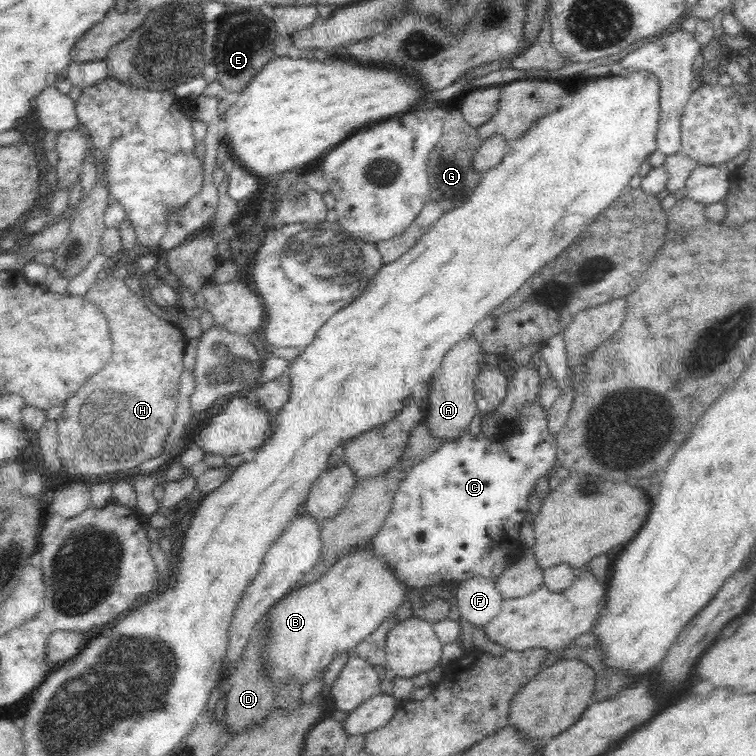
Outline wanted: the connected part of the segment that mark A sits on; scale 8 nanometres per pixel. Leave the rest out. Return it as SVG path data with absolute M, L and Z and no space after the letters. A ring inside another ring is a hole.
M468 336L460 340L444 355L440 370L434 374L434 380L428 385L427 416L424 421L430 433L439 440L458 439L469 432L468 426L477 411L474 383L483 365L480 361L483 354L480 341L476 340L476 337Z

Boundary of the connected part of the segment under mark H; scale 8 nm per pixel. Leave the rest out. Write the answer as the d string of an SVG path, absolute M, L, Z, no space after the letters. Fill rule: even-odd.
M111 273L104 279L96 280L84 297L95 304L108 319L114 348L110 364L65 400L64 411L55 420L59 454L62 458L61 468L72 476L104 475L128 470L139 466L141 462L161 456L177 409L184 345L187 341L178 325L167 323L154 315L136 291L126 286L122 278L112 276Z

